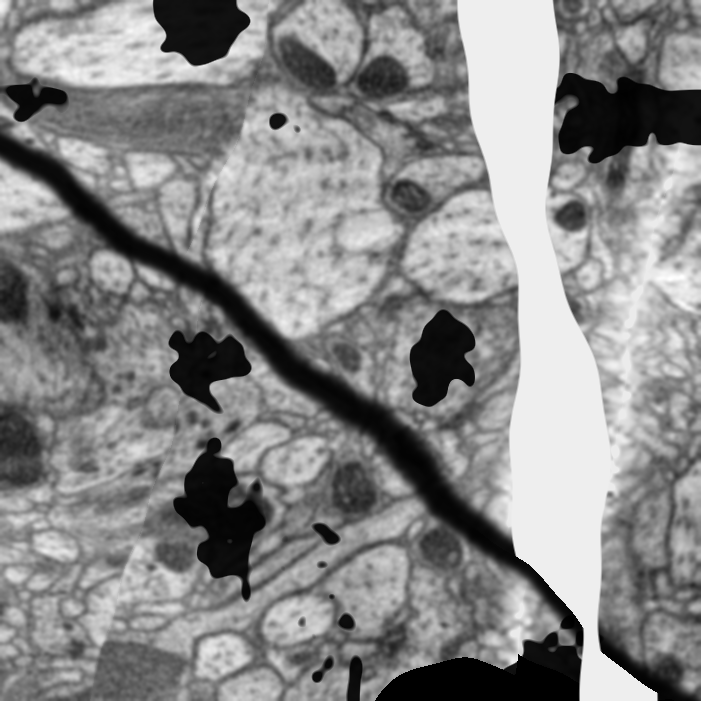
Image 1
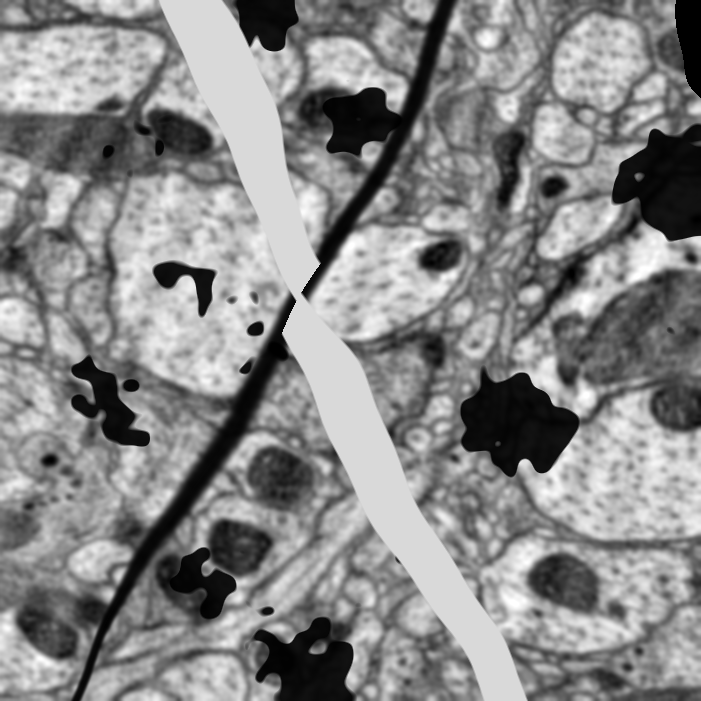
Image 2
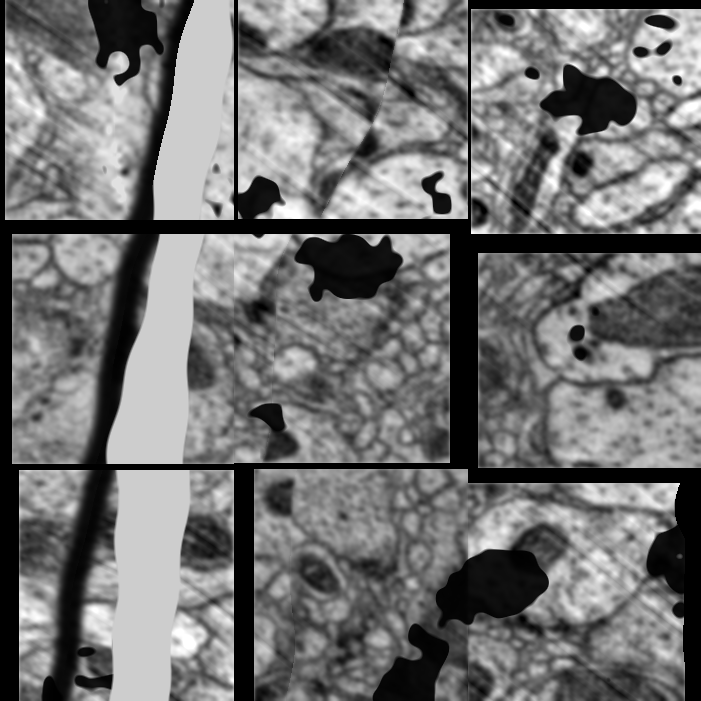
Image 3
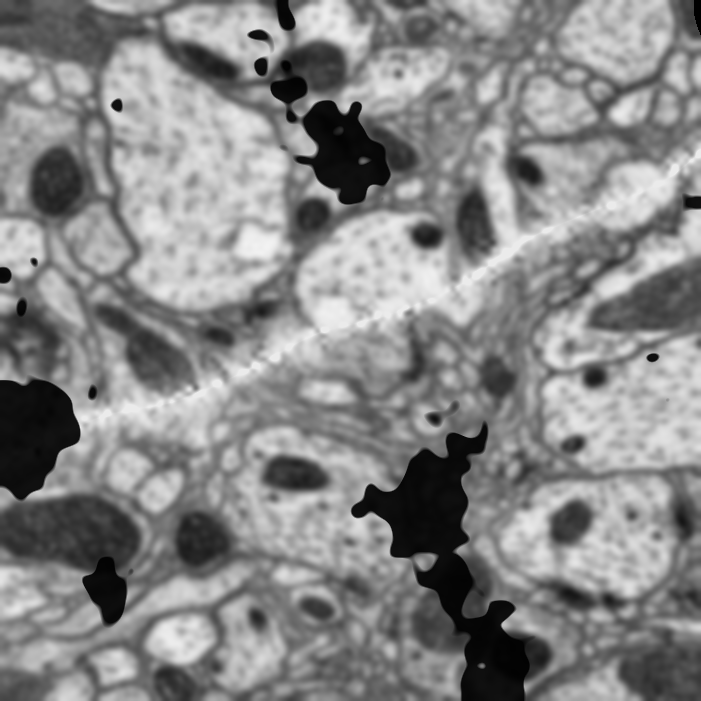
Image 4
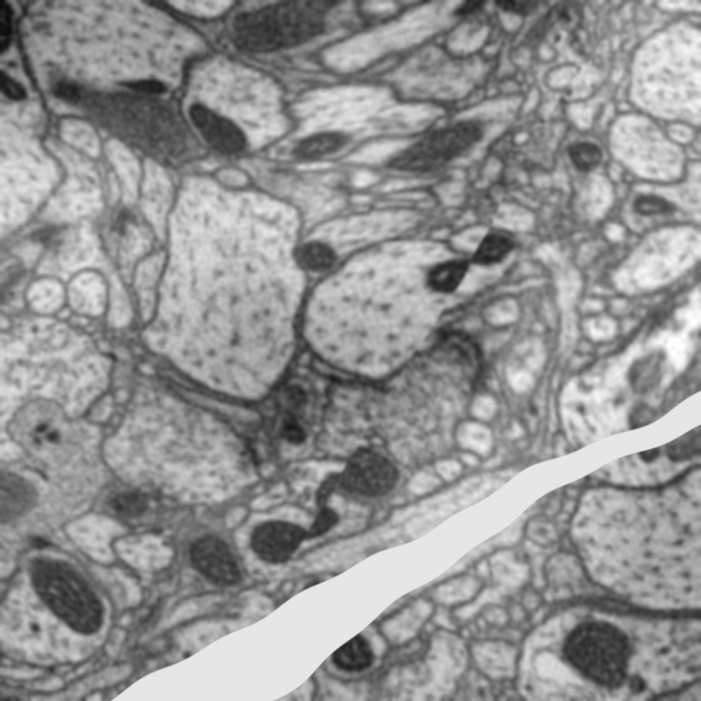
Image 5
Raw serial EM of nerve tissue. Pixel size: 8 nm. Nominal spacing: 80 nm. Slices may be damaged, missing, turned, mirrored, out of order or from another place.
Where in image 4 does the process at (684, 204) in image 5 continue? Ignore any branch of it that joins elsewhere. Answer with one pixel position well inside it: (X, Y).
(546, 172)

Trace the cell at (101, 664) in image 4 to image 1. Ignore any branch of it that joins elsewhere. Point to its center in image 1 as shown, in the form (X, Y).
(218, 657)

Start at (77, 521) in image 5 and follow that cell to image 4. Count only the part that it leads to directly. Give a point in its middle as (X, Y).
(127, 470)

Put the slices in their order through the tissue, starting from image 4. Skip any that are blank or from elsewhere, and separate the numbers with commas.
4, 3, 1, 2, 5

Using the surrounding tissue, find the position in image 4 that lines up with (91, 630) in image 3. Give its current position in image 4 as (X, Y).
(160, 650)

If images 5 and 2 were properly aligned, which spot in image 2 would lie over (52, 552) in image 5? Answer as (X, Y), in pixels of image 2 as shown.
(44, 581)

